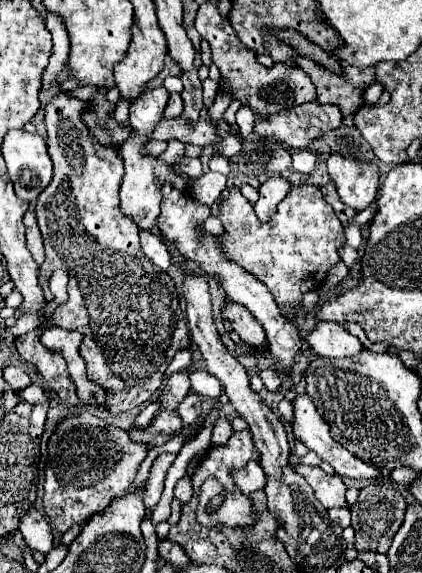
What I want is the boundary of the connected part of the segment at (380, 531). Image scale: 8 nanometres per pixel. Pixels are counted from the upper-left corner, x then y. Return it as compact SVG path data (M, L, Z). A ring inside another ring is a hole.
M388 478L376 480L370 486L362 488L358 494L358 502L352 506L352 528L356 532L354 538L354 548L366 550L366 552L380 552L386 554L388 546L392 544L392 538L396 530L402 526L404 520L404 510L406 510L406 500L398 494L398 490L392 488Z

